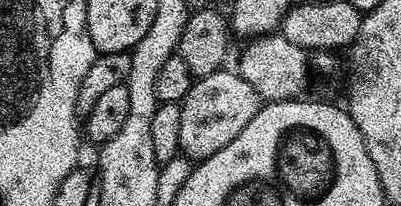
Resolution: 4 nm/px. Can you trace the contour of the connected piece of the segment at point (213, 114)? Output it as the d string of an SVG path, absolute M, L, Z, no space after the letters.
M224 68L204 78L194 79L181 103L180 151L195 158L191 160L202 160L213 156L213 152L221 152L221 148L225 148L225 144L234 140L237 132L253 120L260 105L259 93L234 69Z

